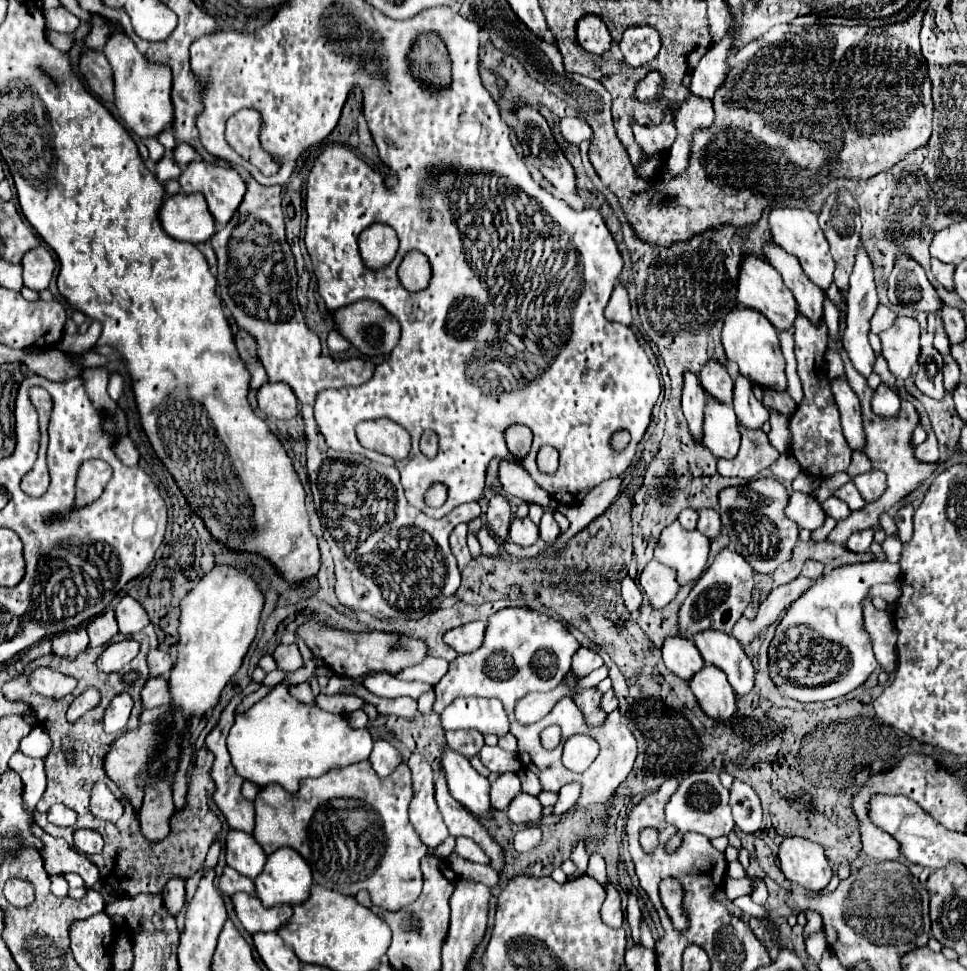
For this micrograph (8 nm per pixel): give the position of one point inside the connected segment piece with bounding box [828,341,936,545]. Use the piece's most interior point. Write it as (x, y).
(888, 439)

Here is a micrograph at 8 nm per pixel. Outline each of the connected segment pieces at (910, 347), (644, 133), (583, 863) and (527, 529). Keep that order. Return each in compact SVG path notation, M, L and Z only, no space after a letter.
M898 317L888 331L880 333L882 353L896 381L906 381L920 353L920 329L912 317Z
M666 115L666 119L658 127L642 127L634 121L632 131L636 141L643 148L645 157L651 157L658 151L660 153L669 151L677 135L670 115Z
M580 843L580 845L576 845L576 849L574 849L574 853L572 853L572 861L576 863L576 867L578 867L578 873L586 873L586 867L588 867L588 855L586 855L586 849L584 849L584 845Z
M530 517L524 519L512 519L510 523L510 541L520 547L530 547L538 539L538 525L530 521Z

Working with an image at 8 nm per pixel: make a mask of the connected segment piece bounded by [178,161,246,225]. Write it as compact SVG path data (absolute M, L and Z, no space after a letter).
M192 161L178 181L186 195L202 193L206 197L208 209L220 225L232 219L246 193L246 183L234 169L204 161Z

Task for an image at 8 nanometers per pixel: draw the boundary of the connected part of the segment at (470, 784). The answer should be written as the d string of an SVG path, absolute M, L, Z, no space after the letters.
M450 747L444 749L442 755L442 767L446 769L446 779L450 785L452 797L464 805L480 823L490 819L490 781L482 777L466 757L452 751Z

